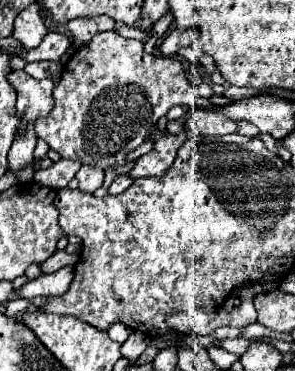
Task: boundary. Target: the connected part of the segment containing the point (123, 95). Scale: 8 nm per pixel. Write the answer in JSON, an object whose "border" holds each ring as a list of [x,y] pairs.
{"border":[[[101,31],[93,35],[91,43],[79,47],[67,61],[61,81],[53,89],[55,107],[47,117],[35,121],[35,133],[39,139],[57,151],[65,159],[75,159],[83,165],[109,169],[127,163],[127,155],[137,149],[147,137],[149,129],[163,117],[173,105],[189,105],[205,99],[199,95],[197,87],[189,85],[185,71],[179,61],[171,57],[155,57],[143,51],[143,43],[135,39],[123,39],[117,31]]]}

